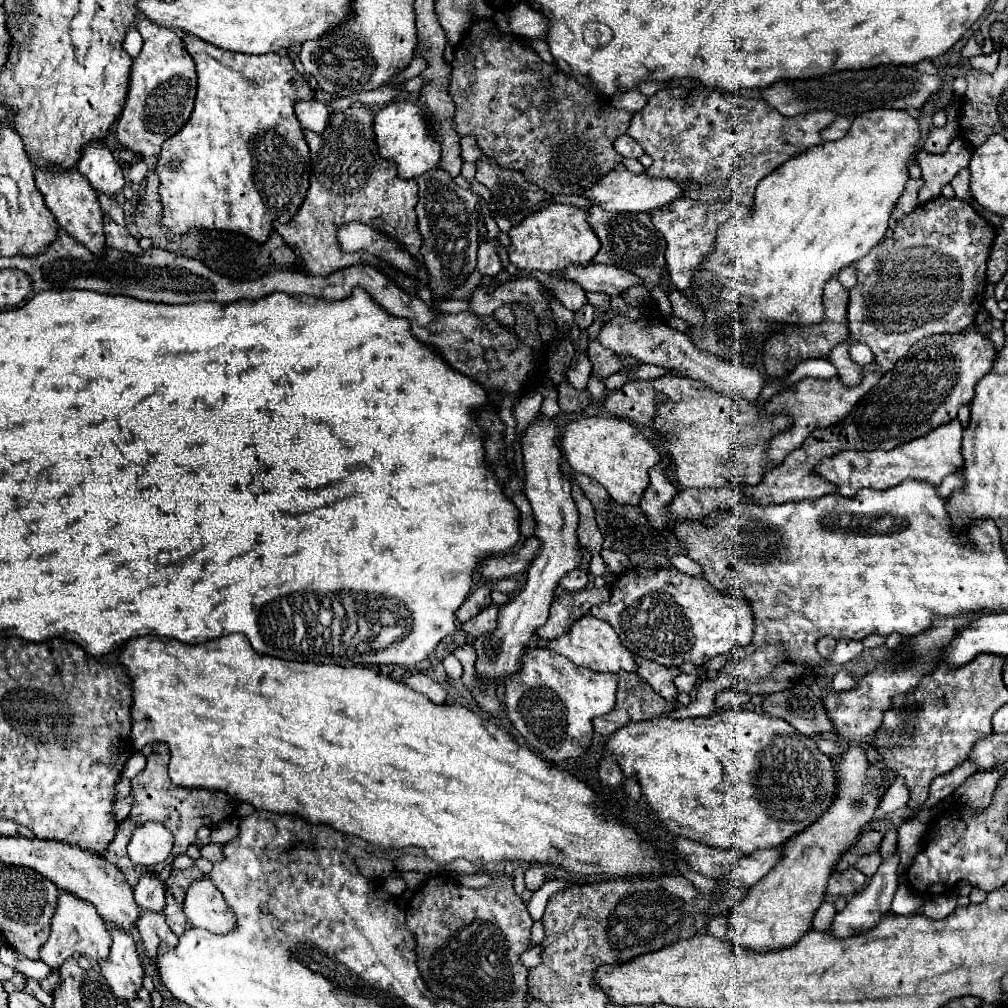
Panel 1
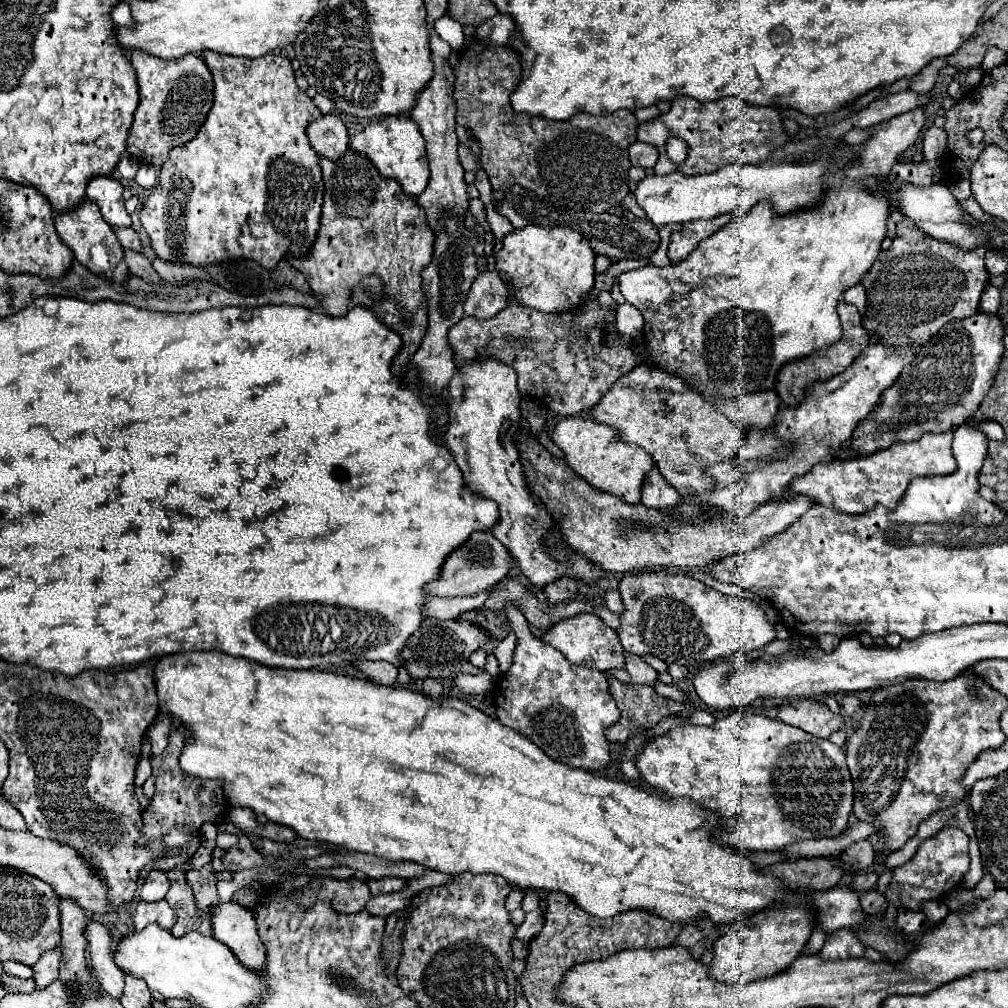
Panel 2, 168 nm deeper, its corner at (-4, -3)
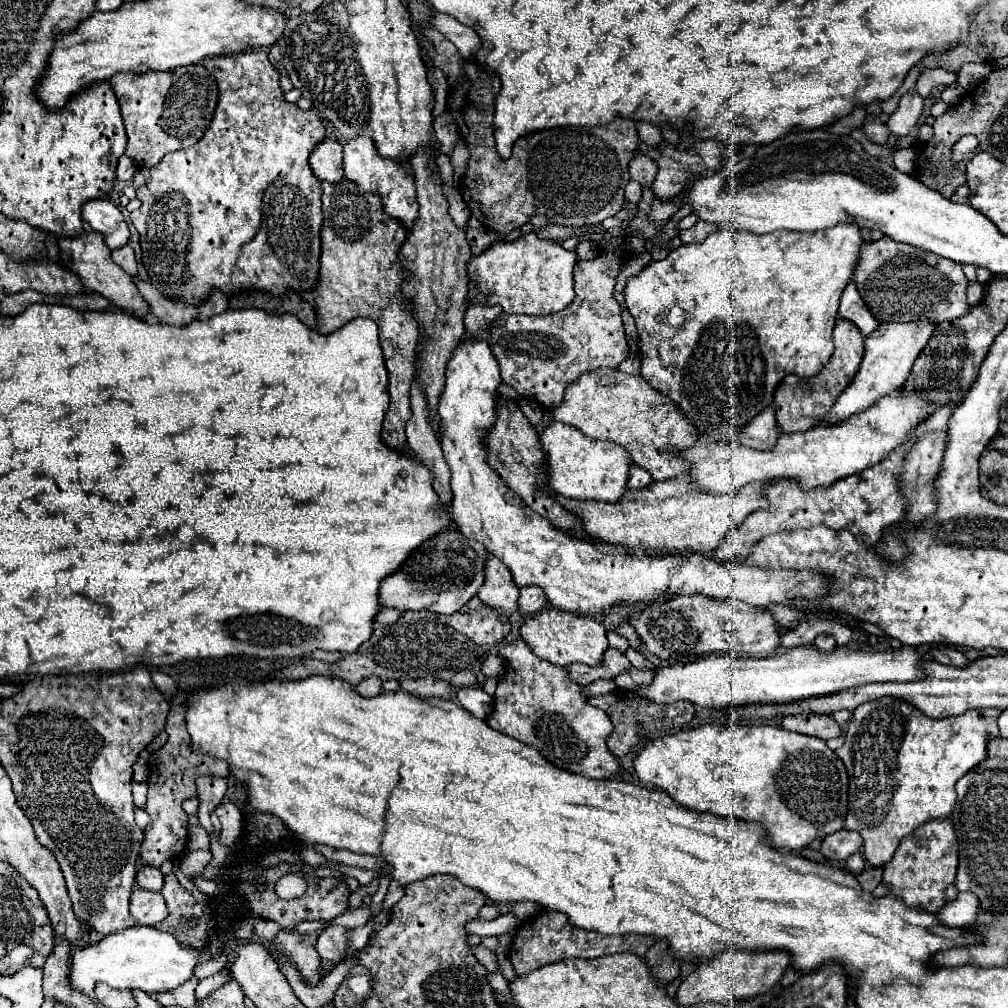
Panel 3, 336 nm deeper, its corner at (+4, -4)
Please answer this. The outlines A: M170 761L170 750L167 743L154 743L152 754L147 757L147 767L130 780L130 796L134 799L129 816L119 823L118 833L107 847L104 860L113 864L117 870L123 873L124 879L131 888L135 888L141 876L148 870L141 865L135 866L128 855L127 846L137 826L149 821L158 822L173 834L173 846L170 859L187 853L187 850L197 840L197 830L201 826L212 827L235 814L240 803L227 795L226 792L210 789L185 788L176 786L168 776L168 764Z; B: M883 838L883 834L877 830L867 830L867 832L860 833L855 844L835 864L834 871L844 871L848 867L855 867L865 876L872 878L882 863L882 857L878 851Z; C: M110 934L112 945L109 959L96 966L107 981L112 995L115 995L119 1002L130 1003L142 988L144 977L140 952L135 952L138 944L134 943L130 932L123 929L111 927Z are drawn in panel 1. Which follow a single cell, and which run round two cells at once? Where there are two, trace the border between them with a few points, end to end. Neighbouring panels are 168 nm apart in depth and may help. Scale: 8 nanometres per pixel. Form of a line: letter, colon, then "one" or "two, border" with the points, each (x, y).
A: one
B: two, border (877, 852), (872, 851), (862, 855), (854, 866)
C: one

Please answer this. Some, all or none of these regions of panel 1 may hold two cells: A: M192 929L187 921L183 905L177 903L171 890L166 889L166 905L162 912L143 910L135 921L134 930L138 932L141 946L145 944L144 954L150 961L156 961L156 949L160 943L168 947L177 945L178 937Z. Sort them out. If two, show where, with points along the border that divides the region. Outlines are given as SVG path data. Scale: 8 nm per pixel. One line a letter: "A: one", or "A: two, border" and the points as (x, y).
A: two, border (164, 911), (165, 923), (177, 937)

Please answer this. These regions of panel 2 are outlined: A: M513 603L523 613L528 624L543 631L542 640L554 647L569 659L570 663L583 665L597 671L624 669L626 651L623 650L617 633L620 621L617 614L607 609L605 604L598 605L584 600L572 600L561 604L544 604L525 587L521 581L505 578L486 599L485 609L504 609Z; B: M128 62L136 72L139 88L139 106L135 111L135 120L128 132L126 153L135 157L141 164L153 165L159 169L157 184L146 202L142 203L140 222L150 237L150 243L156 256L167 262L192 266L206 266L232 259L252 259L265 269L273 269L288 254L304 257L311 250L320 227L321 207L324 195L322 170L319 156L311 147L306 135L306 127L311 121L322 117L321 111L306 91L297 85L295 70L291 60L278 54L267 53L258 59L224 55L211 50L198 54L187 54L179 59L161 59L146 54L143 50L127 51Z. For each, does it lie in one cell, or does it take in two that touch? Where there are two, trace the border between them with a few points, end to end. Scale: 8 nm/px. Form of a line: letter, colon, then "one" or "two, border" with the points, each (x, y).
A: two, border (616, 630), (596, 614), (581, 612), (564, 618), (544, 632)
B: two, border (201, 55), (211, 73), (212, 104), (197, 133), (189, 141), (175, 146), (158, 168)

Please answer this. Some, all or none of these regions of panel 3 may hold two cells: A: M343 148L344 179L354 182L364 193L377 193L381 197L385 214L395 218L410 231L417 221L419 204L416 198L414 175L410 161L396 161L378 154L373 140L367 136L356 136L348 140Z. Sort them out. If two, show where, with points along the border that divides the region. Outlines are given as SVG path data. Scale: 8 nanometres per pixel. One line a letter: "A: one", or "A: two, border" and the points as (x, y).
A: one

